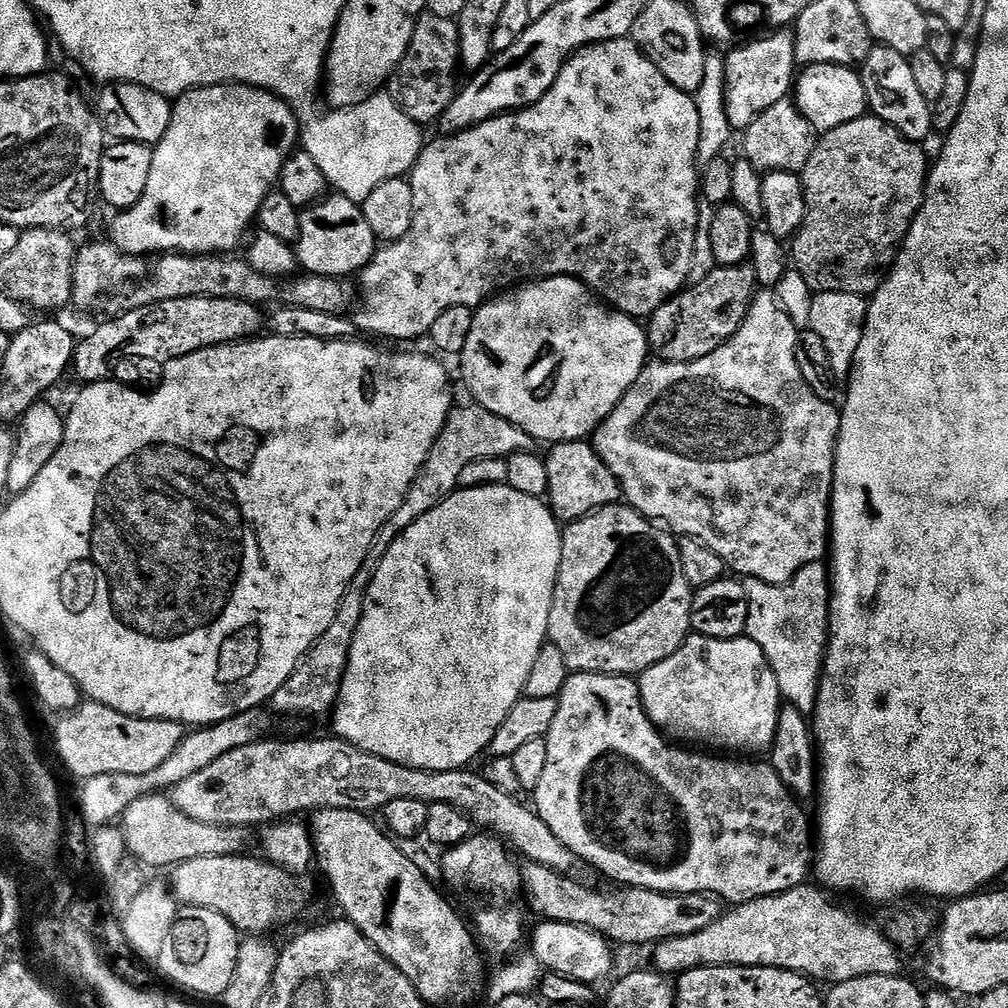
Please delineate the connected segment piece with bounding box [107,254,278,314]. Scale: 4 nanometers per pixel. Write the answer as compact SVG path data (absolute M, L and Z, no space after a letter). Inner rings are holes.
M164 254L150 268L150 275L143 282L129 287L123 294L107 301L109 313L119 314L130 308L141 308L170 298L230 298L265 306L276 296L278 281L272 276L263 276L248 264L247 259L236 254L217 254L215 256L181 256Z

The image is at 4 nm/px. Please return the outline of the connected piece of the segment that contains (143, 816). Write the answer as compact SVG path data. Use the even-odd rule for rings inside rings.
M157 794L130 802L118 827L125 838L127 855L140 861L145 869L165 868L171 870L190 858L214 858L215 856L238 856L245 851L250 836L247 828L210 826L206 822L194 822L186 818L182 810L172 805L167 795Z

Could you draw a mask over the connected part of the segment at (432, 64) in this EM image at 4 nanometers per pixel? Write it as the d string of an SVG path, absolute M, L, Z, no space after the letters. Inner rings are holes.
M425 11L424 15L416 21L414 34L410 38L410 46L406 50L402 62L392 71L392 79L386 85L387 95L392 96L398 107L416 124L435 125L450 106L450 102L456 97L458 91L456 71L459 73L461 68L459 23L450 18L438 18L438 14Z

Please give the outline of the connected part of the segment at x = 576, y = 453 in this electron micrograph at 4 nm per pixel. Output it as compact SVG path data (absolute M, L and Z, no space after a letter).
M561 440L553 445L546 452L546 470L550 473L546 503L557 521L581 520L583 516L589 516L600 508L621 503L622 493L618 478L610 474L610 466L602 462L588 440Z

